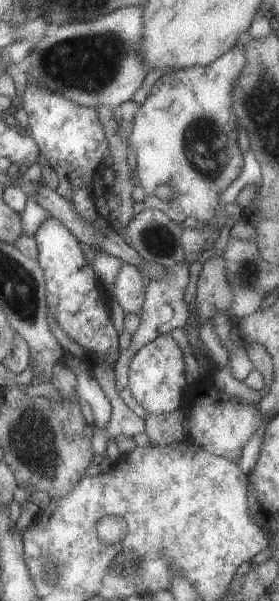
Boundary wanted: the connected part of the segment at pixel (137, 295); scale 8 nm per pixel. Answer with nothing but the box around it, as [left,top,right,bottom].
[111,263,148,314]

